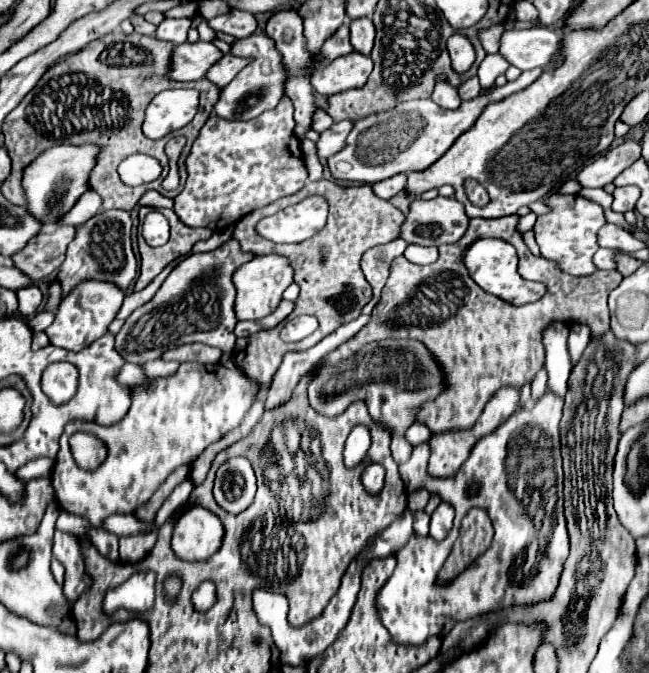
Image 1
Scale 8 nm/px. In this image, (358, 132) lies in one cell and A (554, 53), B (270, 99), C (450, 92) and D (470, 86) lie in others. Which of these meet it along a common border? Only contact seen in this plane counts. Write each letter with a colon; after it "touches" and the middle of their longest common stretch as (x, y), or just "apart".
A: touches (533, 68)
B: apart
C: touches (445, 108)
D: touches (472, 98)

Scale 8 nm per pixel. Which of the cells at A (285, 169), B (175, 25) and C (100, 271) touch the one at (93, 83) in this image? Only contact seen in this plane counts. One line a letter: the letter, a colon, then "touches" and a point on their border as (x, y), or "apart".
A: touches (202, 127)
B: touches (165, 40)
C: touches (115, 208)

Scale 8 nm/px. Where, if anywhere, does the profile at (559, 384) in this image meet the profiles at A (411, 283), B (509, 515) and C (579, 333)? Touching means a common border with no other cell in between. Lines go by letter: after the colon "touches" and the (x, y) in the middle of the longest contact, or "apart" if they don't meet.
A: touches (543, 334)
B: touches (555, 393)
C: touches (567, 346)

